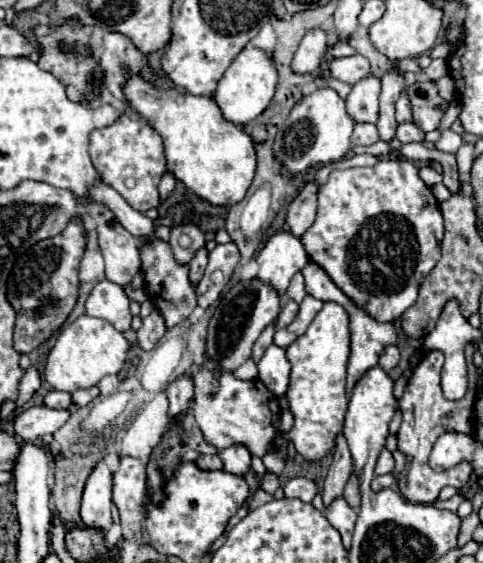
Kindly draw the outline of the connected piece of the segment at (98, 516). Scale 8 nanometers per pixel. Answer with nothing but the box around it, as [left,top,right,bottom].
[80,460,112,532]

